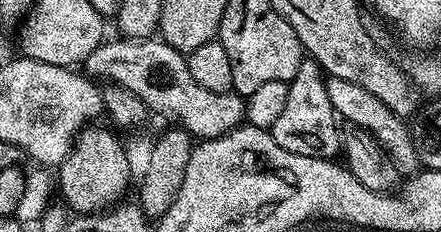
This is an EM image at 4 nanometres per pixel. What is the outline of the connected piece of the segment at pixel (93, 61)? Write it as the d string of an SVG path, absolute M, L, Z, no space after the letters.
M117 36L114 42L109 41L102 41L101 46L95 48L95 52L91 52L91 56L87 56L87 60L83 64L84 73L93 80L109 78L105 80L112 85L127 88L127 92L131 92L139 100L143 100L143 104L154 115L158 114L159 117L166 118L169 121L166 123L188 131L194 139L204 140L223 136L246 121L246 99L242 95L236 92L211 92L210 89L203 88L203 85L191 76L186 55L168 46L160 37L139 39Z

